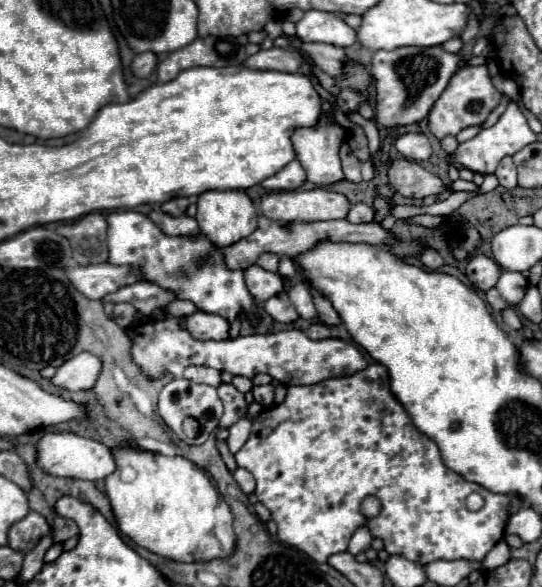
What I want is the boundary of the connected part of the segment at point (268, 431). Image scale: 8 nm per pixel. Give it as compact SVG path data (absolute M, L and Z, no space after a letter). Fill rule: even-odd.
M379 363L369 365L353 377L335 377L307 387L289 387L281 405L261 411L253 421L251 437L235 453L235 459L239 467L255 477L255 495L271 511L279 529L279 541L301 549L317 563L325 563L333 553L345 551L355 529L363 525L369 527L373 537L385 541L389 555L403 555L419 565L427 565L435 559L481 561L505 533L509 495L487 491L443 465L435 441L411 423L403 405L393 397L389 373L385 365ZM473 491L481 493L485 499L479 511L465 507L465 499ZM369 495L381 501L381 513L373 519L367 519L359 511L361 501Z

